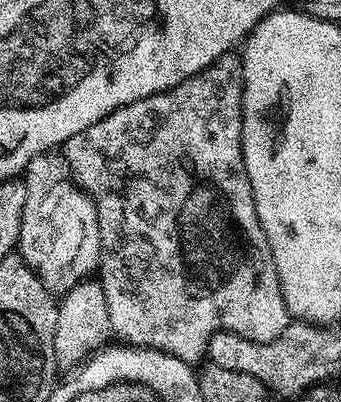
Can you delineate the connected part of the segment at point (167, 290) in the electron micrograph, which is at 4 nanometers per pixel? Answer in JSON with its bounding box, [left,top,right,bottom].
[65,54,289,366]

